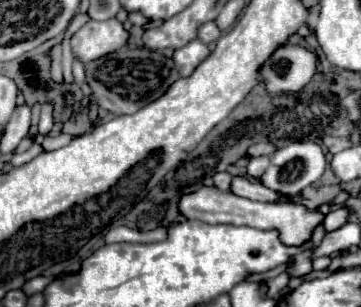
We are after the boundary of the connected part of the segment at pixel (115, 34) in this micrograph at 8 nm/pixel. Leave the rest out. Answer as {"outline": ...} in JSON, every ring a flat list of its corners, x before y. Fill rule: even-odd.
{"outline":[[116,18,96,22,88,20,74,36,72,36,72,52,80,62,92,62,94,58,102,58,120,50,128,40,128,32,122,22]]}

